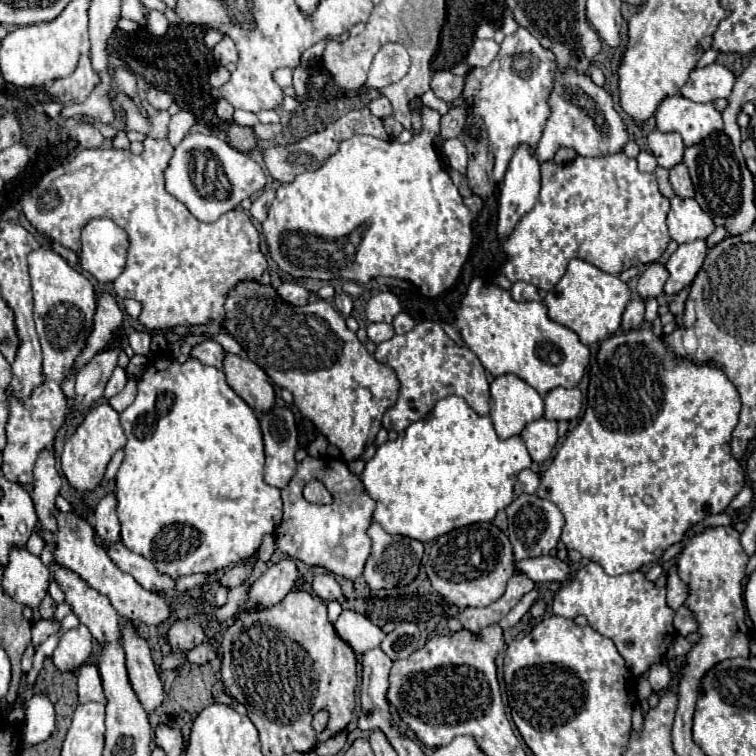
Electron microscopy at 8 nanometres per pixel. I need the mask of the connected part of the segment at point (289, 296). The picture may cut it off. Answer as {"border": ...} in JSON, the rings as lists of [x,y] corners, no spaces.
{"border":[[[285,281],[283,285],[277,287],[277,291],[287,303],[293,303],[293,305],[305,305],[309,303],[309,297],[311,297],[311,293],[295,281]]]}

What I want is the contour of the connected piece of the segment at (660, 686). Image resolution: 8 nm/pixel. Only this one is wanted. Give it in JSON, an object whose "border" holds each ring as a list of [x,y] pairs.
{"border":[[[655,663],[649,667],[649,683],[655,693],[665,693],[673,685],[673,673],[669,665]]]}

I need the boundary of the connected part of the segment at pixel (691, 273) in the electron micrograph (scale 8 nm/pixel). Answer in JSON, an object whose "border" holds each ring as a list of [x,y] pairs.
{"border":[[[697,239],[693,243],[679,245],[679,249],[669,257],[669,261],[665,265],[669,271],[669,279],[665,283],[665,293],[675,295],[681,289],[685,289],[687,285],[691,285],[691,281],[695,279],[695,275],[699,273],[701,265],[703,265],[705,255],[707,255],[705,239]]]}

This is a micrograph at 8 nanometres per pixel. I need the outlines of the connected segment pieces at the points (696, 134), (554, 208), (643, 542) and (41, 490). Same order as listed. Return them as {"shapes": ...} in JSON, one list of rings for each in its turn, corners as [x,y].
{"shapes":[[[[683,95],[665,97],[655,113],[655,119],[659,131],[681,133],[687,147],[723,127],[721,111],[717,111],[713,101],[695,103]]],[[[605,155],[605,157],[577,157],[573,163],[555,163],[545,161],[541,165],[541,195],[535,207],[521,217],[513,235],[505,239],[503,251],[507,255],[501,273],[511,281],[527,281],[543,291],[551,291],[559,279],[565,275],[565,267],[571,259],[579,257],[607,273],[621,273],[623,269],[647,265],[657,261],[667,245],[669,231],[665,227],[669,211],[669,201],[657,189],[657,179],[653,173],[641,173],[637,161],[623,155]]],[[[639,327],[639,329],[631,329],[631,331],[621,331],[621,333],[615,333],[607,339],[603,339],[599,351],[595,355],[595,363],[591,365],[591,371],[589,371],[589,393],[587,393],[587,407],[585,407],[583,419],[567,435],[561,449],[553,457],[551,465],[541,475],[541,485],[539,485],[539,497],[555,503],[565,517],[561,541],[567,545],[567,549],[575,549],[583,557],[599,563],[607,575],[623,575],[629,571],[637,571],[643,565],[659,561],[661,555],[673,543],[683,539],[683,535],[689,527],[693,527],[695,523],[703,521],[709,515],[723,513],[727,509],[729,501],[741,491],[741,487],[745,483],[743,469],[741,469],[739,461],[731,455],[731,433],[737,425],[739,411],[741,411],[739,393],[733,387],[733,383],[729,383],[729,377],[721,369],[717,369],[713,365],[697,365],[687,357],[675,355],[673,351],[669,351],[665,347],[663,339],[659,335],[655,335],[651,329]]],[[[43,451],[39,455],[33,475],[35,475],[35,483],[33,483],[31,499],[33,499],[37,515],[39,515],[39,525],[41,525],[41,529],[53,531],[55,519],[51,517],[51,509],[55,507],[55,497],[61,487],[59,473],[55,469],[55,453],[53,451]]]]}

